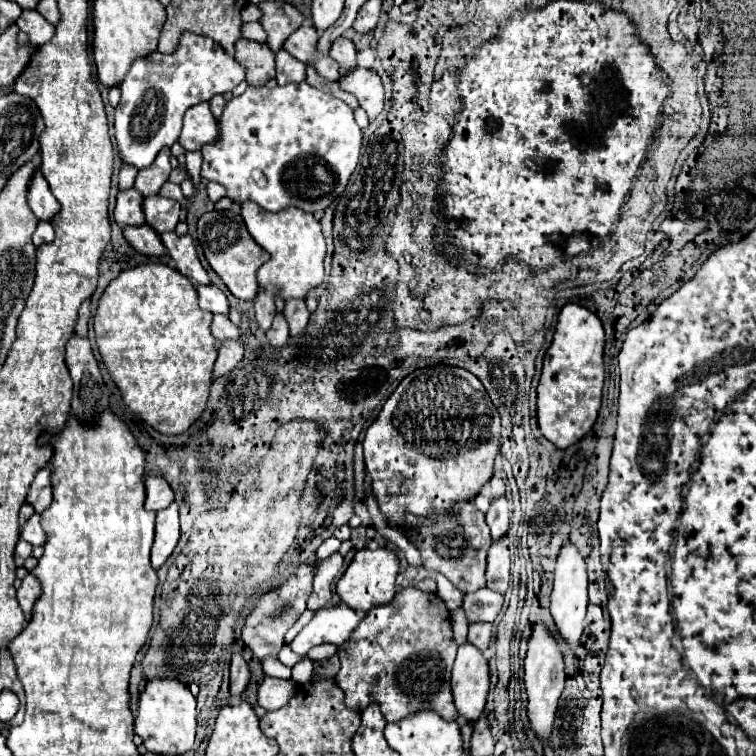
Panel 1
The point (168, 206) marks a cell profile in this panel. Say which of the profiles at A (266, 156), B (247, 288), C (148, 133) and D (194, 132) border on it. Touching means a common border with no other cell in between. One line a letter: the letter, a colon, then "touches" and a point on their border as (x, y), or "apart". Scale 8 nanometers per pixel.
A: apart
B: apart
C: apart
D: apart

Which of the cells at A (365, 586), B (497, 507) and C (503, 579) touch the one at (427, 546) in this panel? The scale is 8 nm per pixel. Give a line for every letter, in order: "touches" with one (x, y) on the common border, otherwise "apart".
A: apart
B: touches (488, 528)
C: touches (486, 564)

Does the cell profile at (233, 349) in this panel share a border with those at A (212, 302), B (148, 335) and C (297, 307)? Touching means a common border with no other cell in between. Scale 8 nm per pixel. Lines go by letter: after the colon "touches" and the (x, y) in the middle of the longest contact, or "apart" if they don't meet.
A: apart
B: touches (215, 360)
C: apart

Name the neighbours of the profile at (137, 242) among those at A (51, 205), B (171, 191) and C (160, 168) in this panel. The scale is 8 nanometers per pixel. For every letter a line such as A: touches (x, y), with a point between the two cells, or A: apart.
A: apart
B: apart
C: apart

